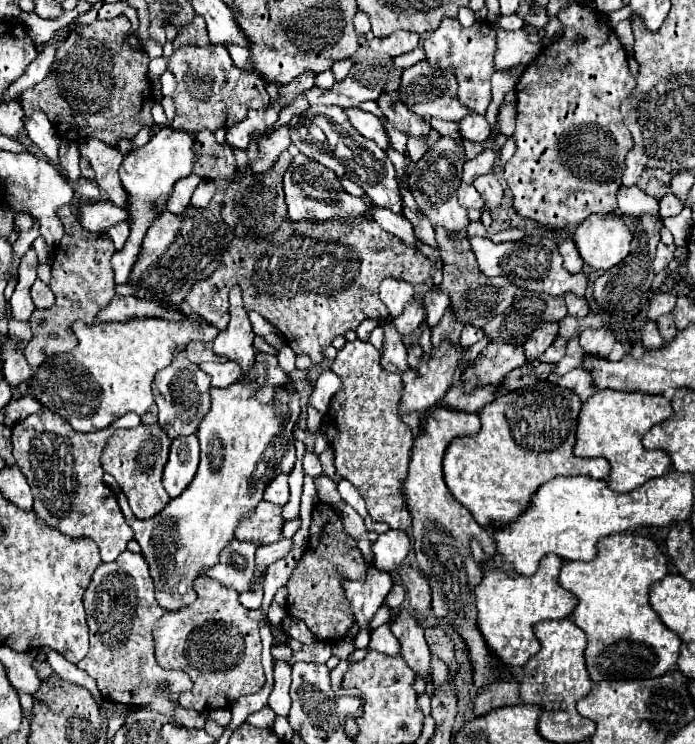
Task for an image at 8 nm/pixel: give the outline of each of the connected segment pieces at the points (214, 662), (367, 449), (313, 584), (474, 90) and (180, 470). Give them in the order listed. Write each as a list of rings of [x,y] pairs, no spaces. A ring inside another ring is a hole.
[[[198,576],[194,580],[196,600],[176,612],[164,612],[156,622],[154,654],[166,670],[182,670],[192,680],[192,690],[180,694],[178,704],[200,714],[232,706],[240,696],[254,694],[264,686],[264,670],[260,664],[258,622],[246,616],[246,608],[238,602],[238,594],[218,580]]]
[[[358,338],[354,342],[346,342],[346,346],[338,350],[336,358],[328,364],[328,370],[338,374],[338,378],[342,380],[342,388],[330,400],[330,408],[324,414],[322,426],[320,426],[330,448],[334,450],[336,470],[360,490],[360,494],[366,502],[368,514],[376,522],[384,522],[391,529],[409,530],[412,524],[412,516],[404,504],[400,480],[406,478],[408,456],[410,456],[410,446],[414,442],[414,436],[398,414],[400,390],[402,390],[400,376],[398,374],[386,374],[386,370],[382,370],[382,366],[380,366],[380,352],[370,342],[362,342]]]
[[[316,504],[312,510],[310,538],[306,552],[298,560],[288,580],[286,610],[290,616],[302,620],[322,642],[336,642],[344,638],[354,620],[350,602],[342,590],[342,578],[366,578],[366,562],[356,540],[344,530],[342,518],[330,504]]]
[[[446,18],[438,30],[430,32],[424,40],[426,60],[434,68],[454,68],[458,80],[458,98],[464,106],[474,110],[476,114],[484,114],[490,100],[490,76],[494,72],[494,50],[496,50],[496,32],[488,24],[476,24],[464,28],[458,20]]]
[[[194,434],[186,438],[174,438],[170,446],[170,458],[164,468],[164,480],[170,498],[178,498],[192,482],[198,468],[198,454],[200,448]]]

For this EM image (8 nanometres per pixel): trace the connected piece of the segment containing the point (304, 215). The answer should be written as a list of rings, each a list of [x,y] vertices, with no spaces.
[[[304,154],[294,156],[290,168],[284,174],[284,196],[286,196],[286,206],[288,206],[288,218],[292,222],[298,222],[298,220],[324,222],[328,218],[352,218],[354,220],[358,216],[370,216],[368,214],[370,200],[366,196],[356,198],[356,196],[346,194],[340,188],[340,182],[334,172],[306,158]]]

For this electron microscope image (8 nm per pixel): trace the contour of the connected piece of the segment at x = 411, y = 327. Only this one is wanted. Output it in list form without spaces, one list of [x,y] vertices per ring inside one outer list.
[[[412,300],[404,306],[404,312],[398,318],[394,318],[394,326],[404,336],[412,334],[424,320],[426,320],[426,308],[420,302]]]

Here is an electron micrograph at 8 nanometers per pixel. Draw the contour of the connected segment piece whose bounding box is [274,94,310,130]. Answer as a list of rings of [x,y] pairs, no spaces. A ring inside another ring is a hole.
[[[298,94],[294,100],[290,100],[286,106],[282,106],[280,118],[278,118],[278,122],[274,124],[274,130],[278,130],[280,126],[286,126],[286,124],[292,120],[292,116],[302,114],[308,106],[310,106],[310,104],[306,102],[306,96],[304,96],[304,94]]]

